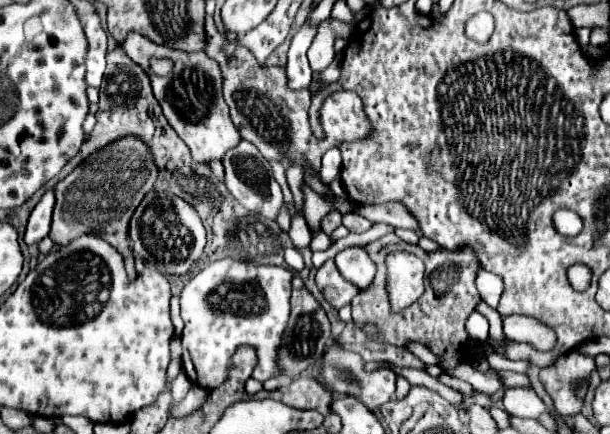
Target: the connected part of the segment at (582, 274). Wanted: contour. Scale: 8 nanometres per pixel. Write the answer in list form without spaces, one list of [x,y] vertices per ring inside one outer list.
[[[582,264],[572,265],[567,271],[568,280],[576,291],[585,291],[591,283],[592,272]]]

